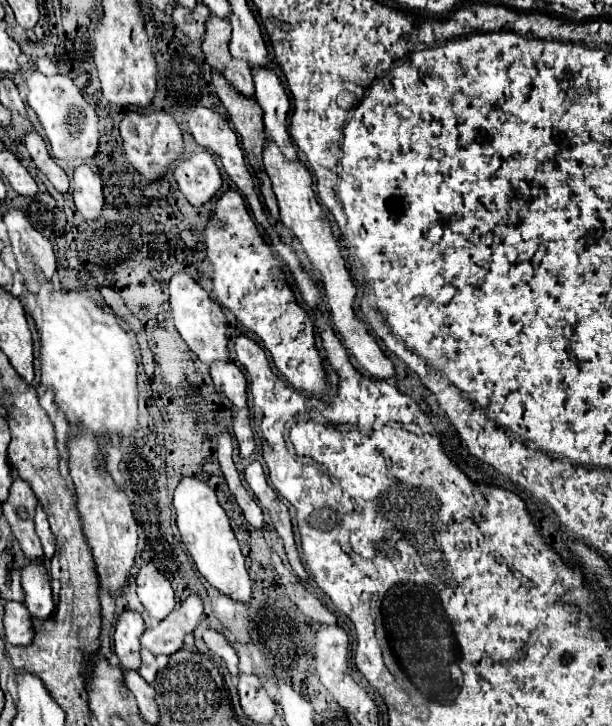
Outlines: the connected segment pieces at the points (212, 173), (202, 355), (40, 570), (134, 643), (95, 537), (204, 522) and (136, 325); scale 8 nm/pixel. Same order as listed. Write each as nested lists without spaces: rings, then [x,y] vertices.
[[[207,150],[193,152],[175,164],[173,168],[179,190],[193,206],[203,206],[221,188],[221,172],[215,158]]]
[[[175,272],[169,280],[169,302],[171,302],[171,314],[175,320],[175,328],[181,334],[181,338],[187,342],[191,352],[199,356],[201,362],[207,366],[213,360],[229,360],[227,352],[227,330],[225,330],[225,316],[219,304],[215,304],[209,294],[185,272]]]
[[[29,562],[21,572],[21,586],[25,592],[23,604],[27,606],[31,618],[47,620],[47,616],[53,610],[47,568],[39,562]]]
[[[125,610],[115,628],[115,654],[119,656],[123,670],[139,670],[141,668],[141,644],[139,638],[143,634],[145,626],[137,612]]]
[[[77,436],[69,442],[71,458],[69,458],[69,470],[75,482],[77,490],[77,508],[83,514],[83,532],[87,536],[87,542],[93,552],[99,586],[103,592],[115,596],[127,586],[129,570],[135,560],[137,552],[137,524],[129,506],[127,496],[115,486],[109,474],[101,474],[95,466],[95,452],[97,444],[91,436]]]
[[[183,478],[177,484],[173,506],[177,512],[177,526],[179,526],[181,538],[187,546],[187,552],[191,554],[199,574],[211,586],[215,586],[221,594],[233,598],[235,602],[249,604],[251,596],[253,596],[253,588],[251,588],[251,580],[249,580],[249,574],[245,568],[245,558],[241,554],[241,548],[239,548],[239,542],[237,542],[233,530],[229,526],[229,518],[217,502],[215,492],[207,484],[199,482],[195,478]]]
[[[101,286],[99,292],[101,292],[101,296],[105,298],[107,306],[109,306],[109,308],[119,316],[119,318],[123,318],[123,320],[131,326],[131,330],[135,330],[135,332],[141,332],[141,330],[143,330],[141,322],[131,314],[131,310],[125,306],[123,298],[121,298],[115,290],[111,290],[111,288],[107,288],[107,286]]]

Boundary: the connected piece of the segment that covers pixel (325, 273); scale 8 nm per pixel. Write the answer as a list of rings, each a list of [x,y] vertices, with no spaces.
[[[269,140],[265,150],[263,150],[263,164],[265,164],[265,172],[271,178],[273,184],[273,192],[277,196],[279,202],[279,212],[281,212],[281,222],[293,230],[295,238],[301,242],[307,258],[313,264],[313,270],[319,278],[319,284],[325,292],[325,300],[327,300],[327,308],[329,314],[333,318],[333,324],[337,326],[345,348],[349,350],[349,354],[357,360],[357,364],[367,372],[367,376],[377,378],[377,380],[391,380],[395,376],[395,368],[393,362],[381,352],[379,344],[375,342],[375,338],[371,334],[367,334],[365,324],[355,316],[353,312],[353,298],[355,298],[355,286],[351,282],[349,270],[339,254],[339,246],[333,238],[331,232],[331,222],[327,218],[327,214],[321,210],[317,196],[311,188],[313,180],[309,170],[305,168],[303,162],[287,162],[287,158],[279,152],[279,148]]]

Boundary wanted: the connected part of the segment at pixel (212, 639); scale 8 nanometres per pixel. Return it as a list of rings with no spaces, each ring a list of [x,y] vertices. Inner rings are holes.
[[[213,628],[205,630],[205,632],[203,632],[203,642],[207,644],[207,648],[209,648],[213,654],[217,654],[217,656],[221,656],[221,658],[225,660],[227,670],[229,670],[233,676],[239,674],[239,672],[237,672],[237,654],[235,654],[233,648],[227,644],[227,640],[221,636],[221,632],[217,632],[217,630],[213,630]]]

